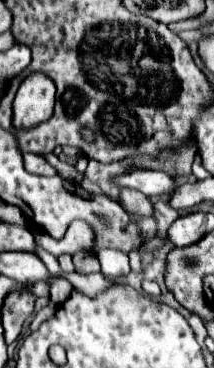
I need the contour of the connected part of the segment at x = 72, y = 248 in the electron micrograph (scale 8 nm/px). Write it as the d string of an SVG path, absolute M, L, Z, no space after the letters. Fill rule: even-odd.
M85 221L71 223L65 237L59 241L49 237L43 229L37 227L33 227L33 235L35 235L35 243L55 257L61 257L65 253L75 255L77 251L91 251L93 247L93 229Z

